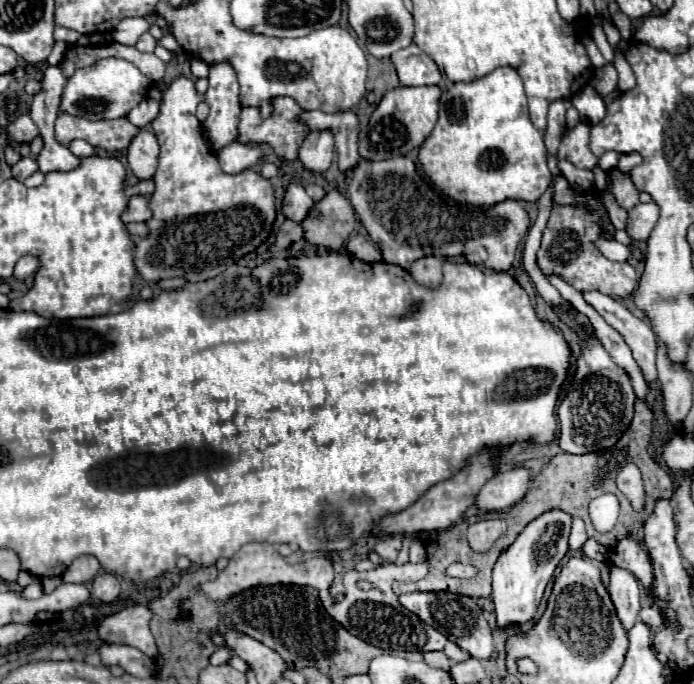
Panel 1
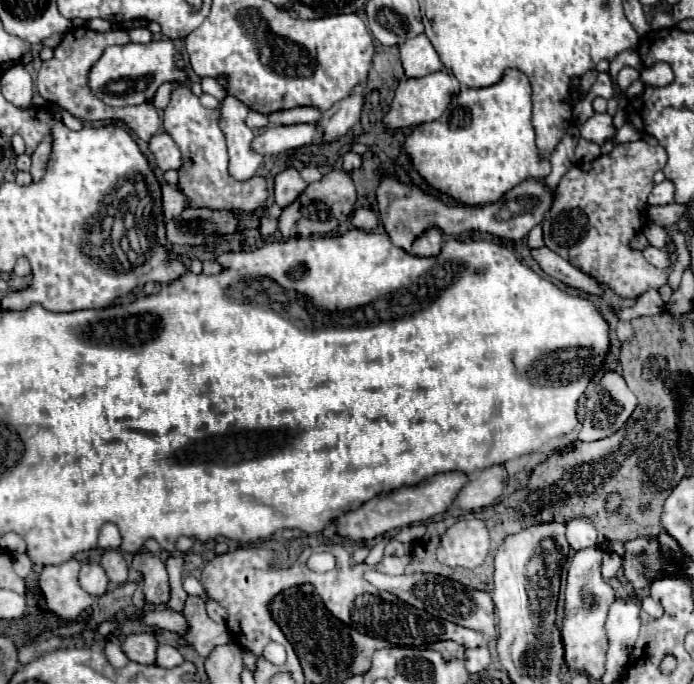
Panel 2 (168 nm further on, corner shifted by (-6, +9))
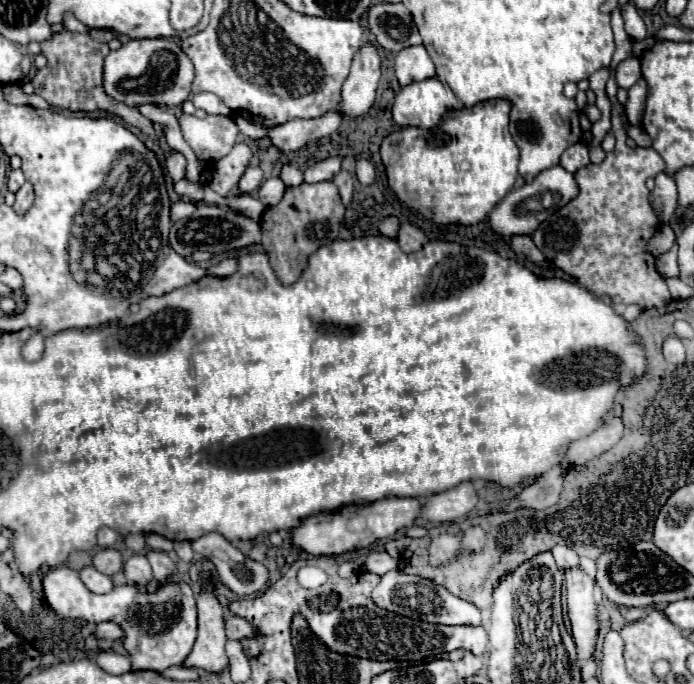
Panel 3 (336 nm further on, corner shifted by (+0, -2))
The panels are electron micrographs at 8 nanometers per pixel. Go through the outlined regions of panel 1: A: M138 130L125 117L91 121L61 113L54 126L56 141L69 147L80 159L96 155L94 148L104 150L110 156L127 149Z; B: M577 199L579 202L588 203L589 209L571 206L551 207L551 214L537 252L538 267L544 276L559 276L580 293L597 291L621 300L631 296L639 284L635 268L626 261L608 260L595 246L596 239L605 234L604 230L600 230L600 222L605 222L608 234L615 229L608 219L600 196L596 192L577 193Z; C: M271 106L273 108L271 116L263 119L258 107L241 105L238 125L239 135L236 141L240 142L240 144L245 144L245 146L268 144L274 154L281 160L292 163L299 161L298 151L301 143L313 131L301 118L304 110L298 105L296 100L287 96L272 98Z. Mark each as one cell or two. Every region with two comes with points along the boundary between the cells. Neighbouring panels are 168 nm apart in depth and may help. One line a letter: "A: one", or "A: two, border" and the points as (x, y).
A: two, border (69, 146), (74, 139), (79, 138), (84, 139), (93, 148)
B: one
C: one

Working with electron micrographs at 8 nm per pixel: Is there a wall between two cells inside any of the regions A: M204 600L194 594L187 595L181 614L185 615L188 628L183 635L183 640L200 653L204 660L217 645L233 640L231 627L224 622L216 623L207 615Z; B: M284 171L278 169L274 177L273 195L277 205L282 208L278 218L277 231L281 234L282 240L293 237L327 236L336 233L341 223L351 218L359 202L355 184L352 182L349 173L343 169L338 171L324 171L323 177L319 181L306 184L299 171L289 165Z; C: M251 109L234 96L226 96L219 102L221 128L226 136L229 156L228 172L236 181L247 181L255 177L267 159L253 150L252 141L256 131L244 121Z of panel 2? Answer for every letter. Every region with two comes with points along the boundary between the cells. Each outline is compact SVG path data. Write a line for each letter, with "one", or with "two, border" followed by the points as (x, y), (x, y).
A: one
B: two, border (307, 184), (294, 200), (282, 208)
C: one

